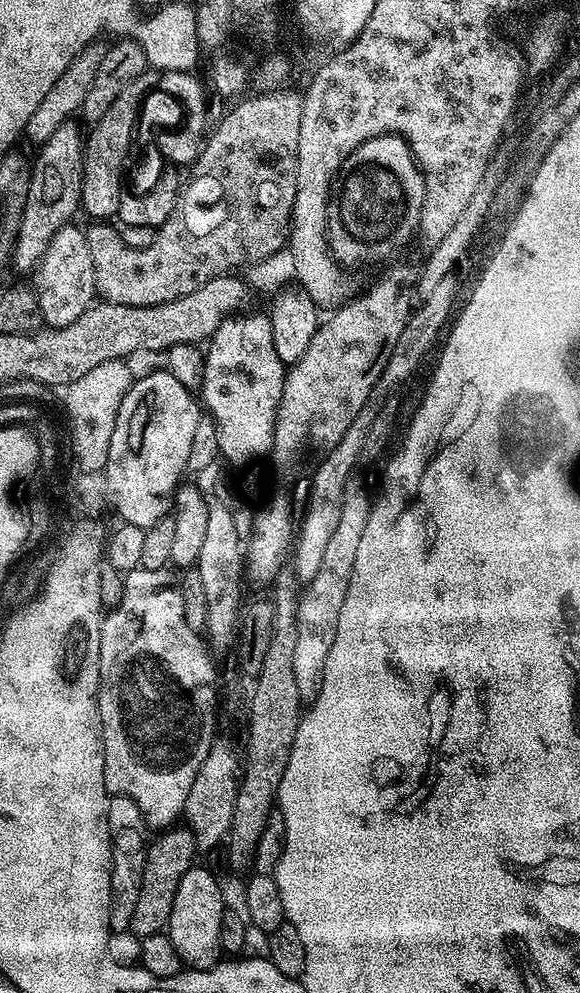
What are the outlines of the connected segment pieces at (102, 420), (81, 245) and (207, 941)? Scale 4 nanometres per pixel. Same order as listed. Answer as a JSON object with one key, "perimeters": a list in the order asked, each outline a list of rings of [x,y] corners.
{"perimeters":[[[[123,359],[106,361],[69,385],[55,387],[55,397],[66,400],[67,408],[72,412],[76,450],[84,468],[98,468],[104,466],[102,462],[109,460],[110,437],[114,432],[114,423],[117,422],[118,410],[134,379],[128,364]]],[[[64,225],[56,232],[41,257],[41,269],[35,271],[39,310],[47,327],[62,328],[72,324],[91,306],[96,296],[96,279],[87,233],[74,225]]],[[[193,866],[182,882],[178,882],[178,894],[174,894],[174,902],[166,908],[166,934],[170,942],[174,942],[174,950],[178,950],[181,961],[192,970],[214,968],[221,959],[218,934],[222,930],[222,918],[226,911],[224,892],[215,874],[200,867]]]]}

